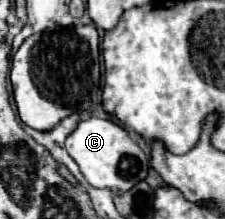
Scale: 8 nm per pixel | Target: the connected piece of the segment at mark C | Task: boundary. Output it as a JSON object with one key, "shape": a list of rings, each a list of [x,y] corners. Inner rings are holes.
{"shape":[[[89,117],[77,125],[67,137],[67,153],[79,165],[81,173],[93,187],[107,187],[111,191],[129,191],[147,177],[149,159],[137,141],[115,121]]]}

